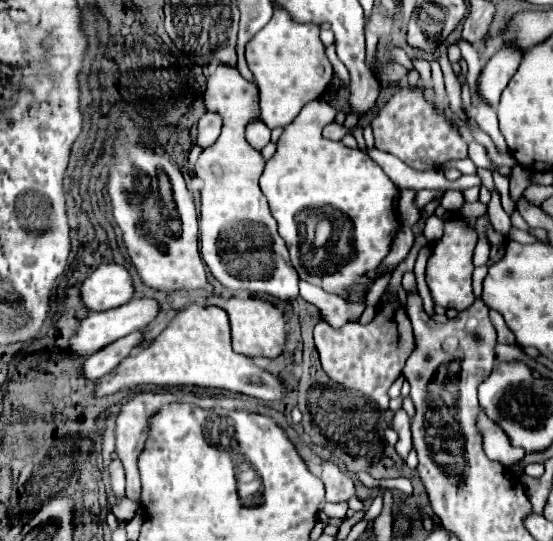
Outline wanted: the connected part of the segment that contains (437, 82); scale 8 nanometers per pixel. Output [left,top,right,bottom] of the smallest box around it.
[430,59,445,113]

